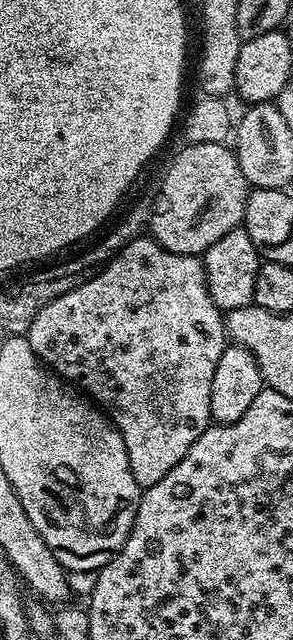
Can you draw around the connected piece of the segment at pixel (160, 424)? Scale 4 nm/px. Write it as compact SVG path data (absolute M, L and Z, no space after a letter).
M145 235L131 241L121 253L116 254L107 265L96 271L93 277L89 276L80 286L66 292L61 298L54 299L48 306L42 307L36 317L27 324L26 336L36 357L39 357L65 382L71 383L77 390L87 394L107 414L126 443L130 471L134 471L134 479L142 487L147 487L158 483L158 479L166 479L166 475L170 475L170 471L174 471L174 467L182 463L182 455L190 451L198 435L202 435L202 431L206 431L212 421L210 383L214 383L214 367L218 367L218 359L222 359L222 351L226 344L224 319L225 314L214 303L208 290L208 275L204 271L203 260L199 256L191 257L174 251L166 251L166 247L153 241L151 236Z

